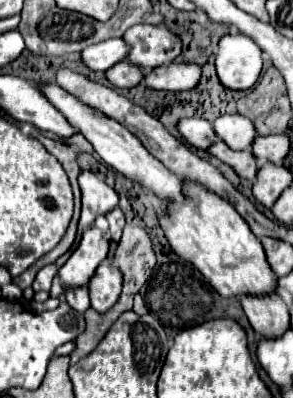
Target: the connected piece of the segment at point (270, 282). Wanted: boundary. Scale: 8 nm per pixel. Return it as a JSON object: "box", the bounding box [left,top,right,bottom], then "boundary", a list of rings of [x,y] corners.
{"box":[160,183,276,299],"boundary":[[[184,183],[186,201],[170,203],[168,217],[160,225],[172,249],[192,263],[208,283],[226,299],[242,295],[270,295],[276,291],[276,277],[270,269],[260,239],[250,231],[236,209],[218,195],[194,183]]]}

